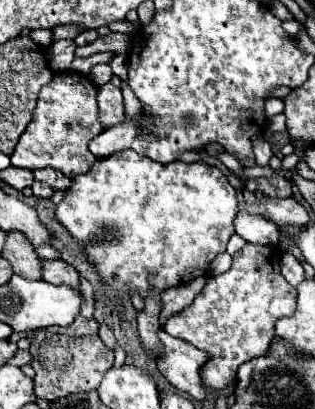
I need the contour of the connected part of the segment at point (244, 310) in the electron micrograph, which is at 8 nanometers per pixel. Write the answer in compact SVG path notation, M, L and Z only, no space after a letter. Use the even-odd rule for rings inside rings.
M246 242L244 248L232 256L232 268L228 272L210 276L192 304L168 318L168 334L208 352L208 362L200 370L206 390L220 392L228 388L236 382L240 364L256 356L266 356L274 336L274 322L294 312L296 290L280 274L280 256L278 246Z

